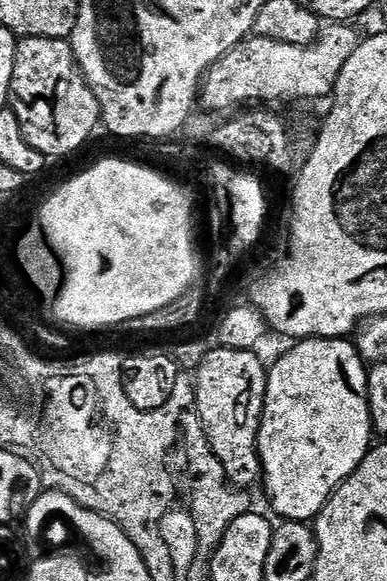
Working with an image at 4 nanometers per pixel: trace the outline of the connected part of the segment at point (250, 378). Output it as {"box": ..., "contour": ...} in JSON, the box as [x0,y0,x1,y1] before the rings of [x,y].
{"box":[192,346,267,489],"contour":[[[215,346],[203,363],[196,370],[192,380],[194,388],[194,400],[198,406],[198,416],[206,430],[206,436],[210,442],[210,452],[224,465],[226,477],[233,486],[239,489],[250,489],[262,477],[262,462],[258,456],[258,434],[260,433],[260,421],[264,409],[264,397],[266,396],[267,364],[262,364],[257,350],[241,351],[240,349],[228,349]]]}

